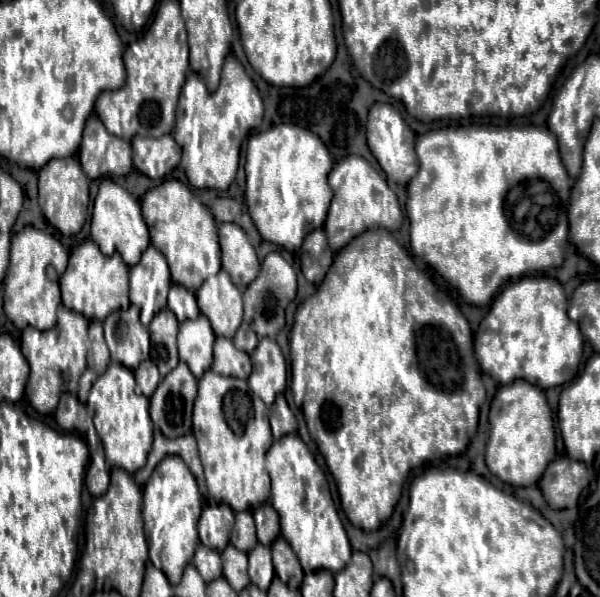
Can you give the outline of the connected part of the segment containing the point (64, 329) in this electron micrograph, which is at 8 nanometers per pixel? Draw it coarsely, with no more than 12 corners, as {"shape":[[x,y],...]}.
{"shape":[[61,304],[57,324],[23,330],[31,366],[25,394],[53,414],[77,393],[85,364],[85,316]]}

